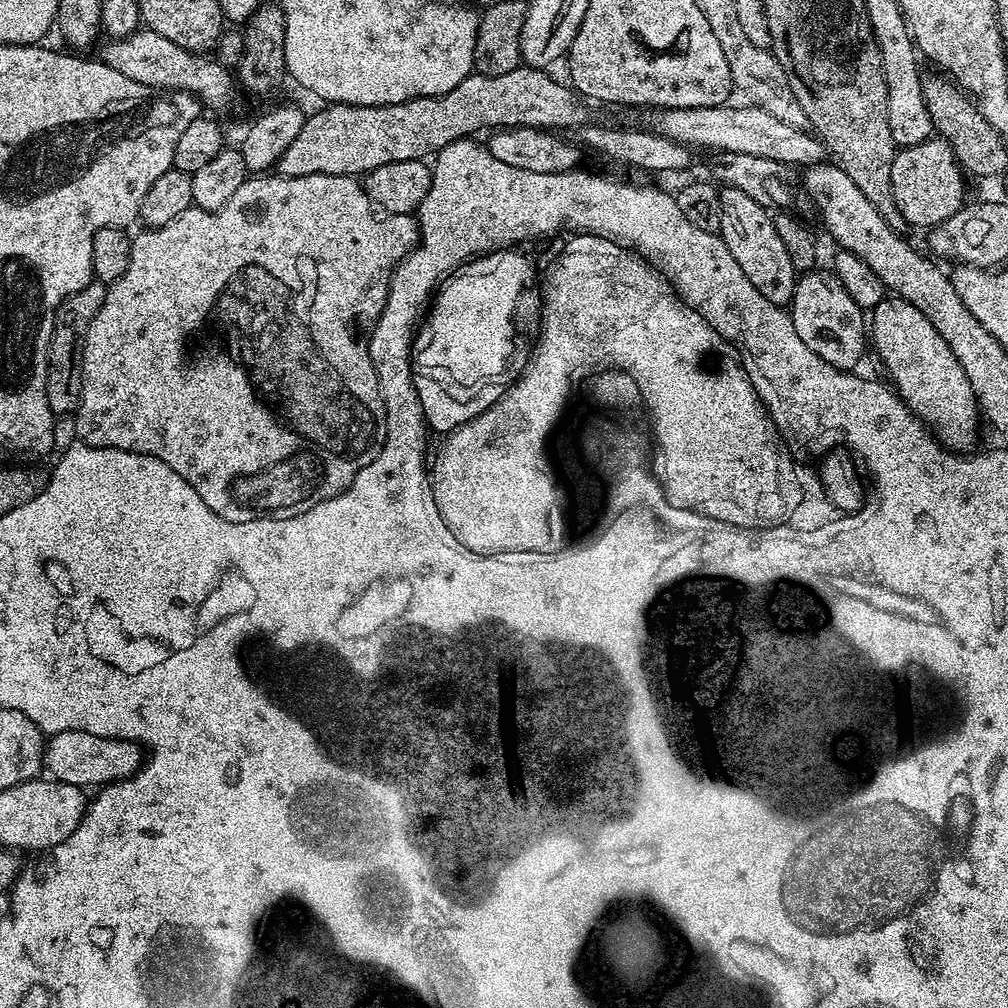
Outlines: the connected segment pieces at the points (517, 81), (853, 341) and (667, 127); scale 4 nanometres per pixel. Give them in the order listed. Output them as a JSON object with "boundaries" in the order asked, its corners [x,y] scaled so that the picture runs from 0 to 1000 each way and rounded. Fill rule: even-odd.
{"boundaries":[[[[517,65],[506,69],[506,73],[483,75],[469,70],[450,89],[438,95],[420,95],[404,99],[398,103],[380,103],[379,105],[355,105],[354,103],[325,103],[317,105],[313,112],[302,120],[300,129],[288,141],[284,153],[276,157],[273,170],[279,175],[300,177],[304,173],[331,173],[332,175],[360,176],[366,171],[375,169],[387,161],[404,159],[421,159],[432,156],[442,145],[452,139],[463,139],[471,136],[471,131],[479,127],[495,129],[497,127],[542,127],[545,129],[570,129],[588,118],[584,100],[576,95],[570,87],[559,78],[551,79],[543,75],[543,70],[535,67]]],[[[807,268],[799,270],[791,277],[790,287],[786,293],[784,313],[792,335],[823,363],[838,367],[848,366],[849,360],[857,353],[859,341],[859,310],[847,300],[840,290],[840,285],[824,269]]],[[[721,102],[707,107],[648,107],[640,110],[638,122],[643,130],[669,137],[669,141],[677,141],[688,149],[696,146],[706,151],[748,153],[751,157],[768,157],[768,161],[783,165],[805,165],[818,158],[817,142],[802,127],[784,125],[784,121],[776,121],[768,117],[768,113],[760,113],[760,109],[749,105],[726,106]]]]}

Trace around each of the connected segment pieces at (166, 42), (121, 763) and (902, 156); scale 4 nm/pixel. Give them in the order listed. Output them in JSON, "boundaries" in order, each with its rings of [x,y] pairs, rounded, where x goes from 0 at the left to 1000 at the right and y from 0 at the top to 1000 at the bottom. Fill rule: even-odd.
{"boundaries":[[[[140,27],[138,32],[120,40],[108,39],[106,43],[101,53],[103,63],[117,69],[117,73],[125,73],[125,77],[141,81],[141,85],[166,89],[168,92],[188,91],[203,108],[228,106],[236,90],[231,72],[213,58],[173,46],[169,38],[161,38],[161,34],[153,34],[147,28]]],[[[64,722],[47,735],[44,744],[46,766],[53,774],[69,776],[73,780],[87,784],[90,778],[102,780],[124,774],[139,765],[145,754],[145,746],[134,734],[117,734],[113,730],[85,728],[81,724]]],[[[926,137],[917,143],[890,150],[887,165],[883,169],[883,181],[887,185],[887,200],[895,212],[898,223],[924,228],[938,220],[942,212],[958,201],[956,195],[957,172],[948,159],[946,149],[936,137]]]]}

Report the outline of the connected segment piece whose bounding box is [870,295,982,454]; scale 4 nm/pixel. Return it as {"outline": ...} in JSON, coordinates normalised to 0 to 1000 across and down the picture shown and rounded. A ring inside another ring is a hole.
{"outline":[[[882,293],[871,300],[869,306],[864,307],[863,337],[864,340],[865,337],[869,340],[869,349],[881,368],[880,376],[893,398],[921,422],[938,444],[949,450],[963,449],[969,443],[968,424],[974,421],[972,402],[968,400],[968,392],[962,383],[962,375],[958,375],[958,367],[950,363],[950,355],[946,355],[942,343],[938,343],[935,331],[931,331],[931,327],[923,323],[923,315],[919,315],[919,312],[911,308],[911,304],[903,304],[903,300],[899,300],[894,294]]]}

